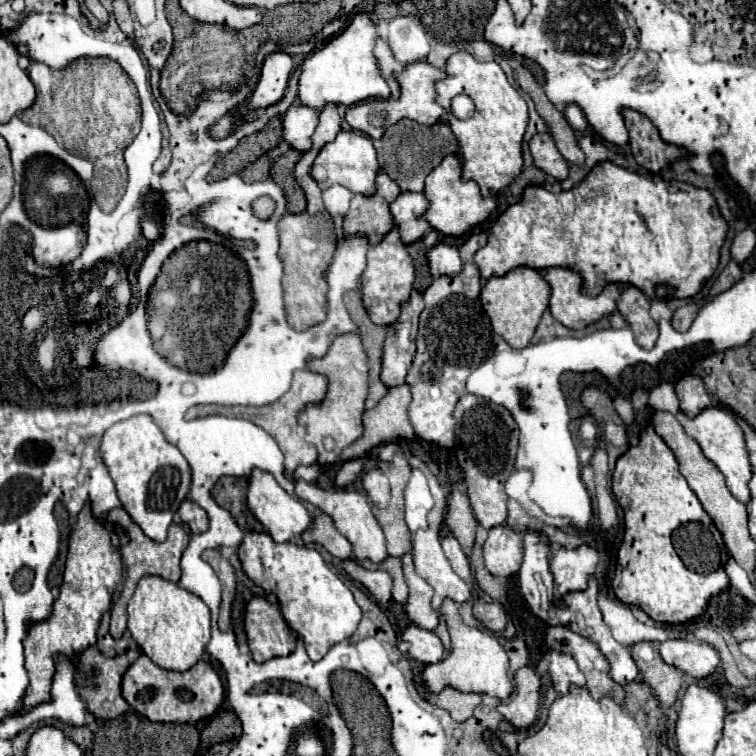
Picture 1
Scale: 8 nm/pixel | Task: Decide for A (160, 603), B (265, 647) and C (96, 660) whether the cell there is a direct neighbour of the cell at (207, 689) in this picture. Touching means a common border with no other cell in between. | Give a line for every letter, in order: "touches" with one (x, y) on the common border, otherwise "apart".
A: touches (164, 667)
B: apart
C: touches (121, 683)

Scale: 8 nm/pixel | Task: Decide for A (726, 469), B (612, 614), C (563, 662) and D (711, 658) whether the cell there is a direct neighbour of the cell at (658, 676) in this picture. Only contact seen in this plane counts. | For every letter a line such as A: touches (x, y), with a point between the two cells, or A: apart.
A: apart
B: touches (644, 640)
C: apart
D: touches (667, 663)

